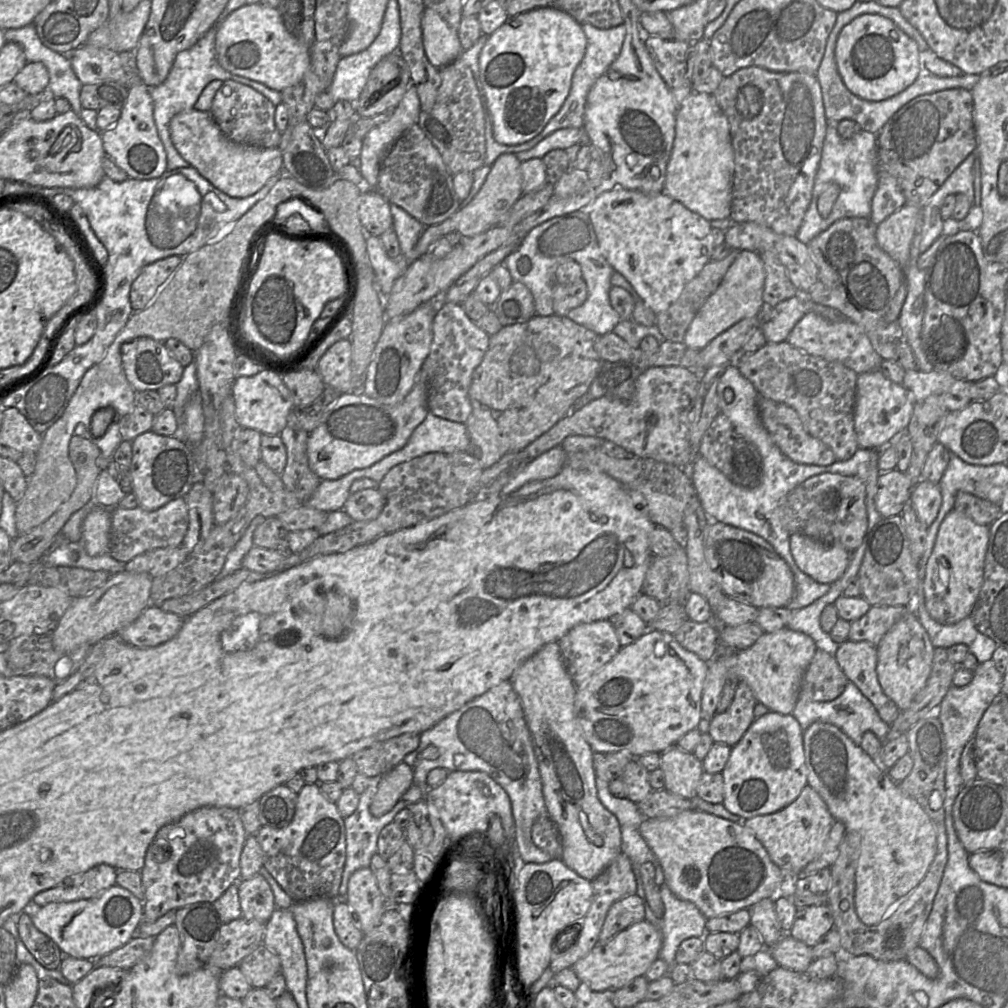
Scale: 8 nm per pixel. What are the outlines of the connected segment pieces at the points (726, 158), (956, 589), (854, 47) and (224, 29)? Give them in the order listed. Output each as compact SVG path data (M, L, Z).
M692 92L678 107L675 138L662 193L708 221L730 216L734 179L730 125L713 94Z
M954 509L946 515L940 524L922 583L926 609L930 616L938 623L952 625L970 616L983 582L988 542L989 526L979 525Z
M863 14L844 26L838 35L835 60L846 87L870 101L888 99L910 86L921 73L917 43L892 20L878 14Z
M260 2L245 4L224 20L217 30L215 48L224 69L277 92L299 83L310 64L308 49L286 30L278 10Z

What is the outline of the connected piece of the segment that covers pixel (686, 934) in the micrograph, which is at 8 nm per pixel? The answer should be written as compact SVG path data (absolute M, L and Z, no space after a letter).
M638 873L634 874L637 883L636 895L643 901L645 920L655 926L662 935L659 958L672 967L676 963L677 949L684 940L692 937L704 938L707 933L707 918L693 903L674 895L666 883L659 887L664 914L662 917L656 917L649 911L645 902L646 895L643 893L644 887L641 885Z

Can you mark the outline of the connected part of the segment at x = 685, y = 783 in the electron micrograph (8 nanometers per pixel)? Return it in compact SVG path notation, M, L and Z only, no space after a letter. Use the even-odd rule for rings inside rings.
M674 745L661 753L661 769L665 774L665 789L691 799L697 795L697 786L704 772L702 761L694 753Z

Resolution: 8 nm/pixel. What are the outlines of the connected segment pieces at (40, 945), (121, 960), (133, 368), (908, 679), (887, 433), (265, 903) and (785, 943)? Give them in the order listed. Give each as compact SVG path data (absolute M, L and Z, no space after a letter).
M31 911L19 915L18 932L26 948L43 967L49 970L60 967L64 958L63 952L51 938L35 927Z
M135 935L122 947L95 960L95 965L128 970L149 954L154 938Z
M140 337L124 343L121 352L126 378L136 392L176 385L183 375L185 367L170 353L165 342Z
M911 608L884 635L876 650L876 671L880 686L899 711L906 710L924 687L930 675L934 657L934 646Z
M880 370L857 376L854 426L860 448L882 449L906 431L913 413L912 392L888 380Z
M261 874L238 881L238 896L242 916L267 922L276 909L269 883Z
M785 934L774 946L767 950L778 965L799 973L806 973L814 960L812 947L795 940L789 934Z

